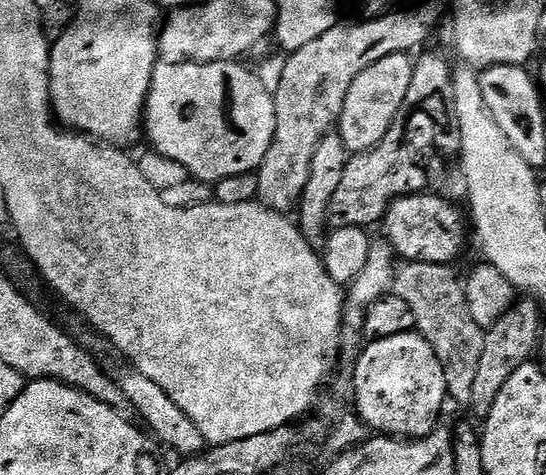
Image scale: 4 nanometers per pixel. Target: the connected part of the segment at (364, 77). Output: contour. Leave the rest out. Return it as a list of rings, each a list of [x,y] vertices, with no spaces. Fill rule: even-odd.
[[[407,53],[388,54],[388,58],[380,58],[380,62],[368,66],[368,70],[364,70],[356,78],[356,82],[348,86],[348,98],[344,98],[344,110],[340,114],[336,130],[344,138],[344,146],[350,153],[375,148],[384,134],[388,134],[392,122],[402,112],[404,98],[412,82],[413,69],[414,60]]]

